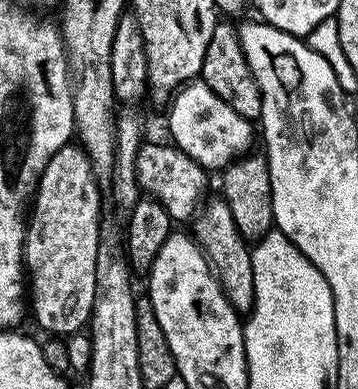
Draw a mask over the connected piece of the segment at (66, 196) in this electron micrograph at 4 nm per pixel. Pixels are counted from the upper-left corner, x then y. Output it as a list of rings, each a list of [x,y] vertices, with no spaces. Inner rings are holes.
[[[79,144],[62,146],[46,163],[30,205],[30,216],[24,230],[24,267],[26,289],[30,294],[30,313],[48,335],[69,335],[81,332],[89,324],[96,290],[96,263],[102,236],[100,225],[101,182],[96,180],[94,167]]]

